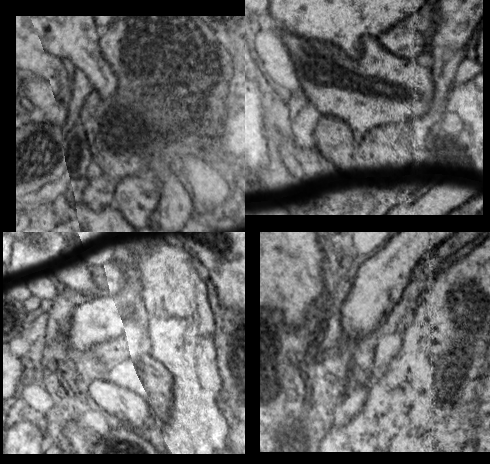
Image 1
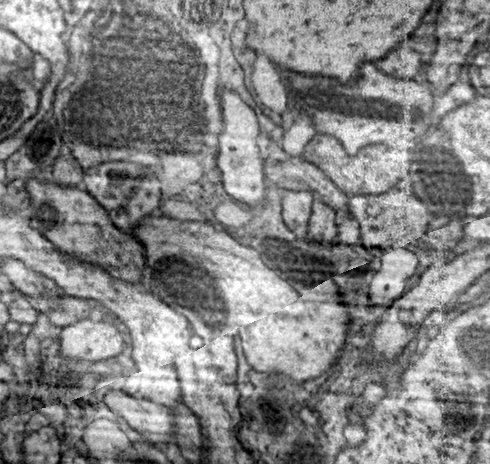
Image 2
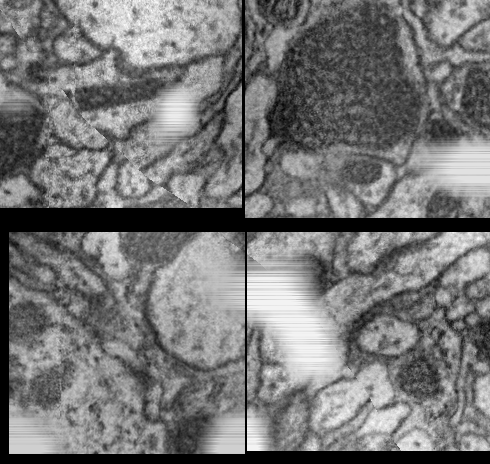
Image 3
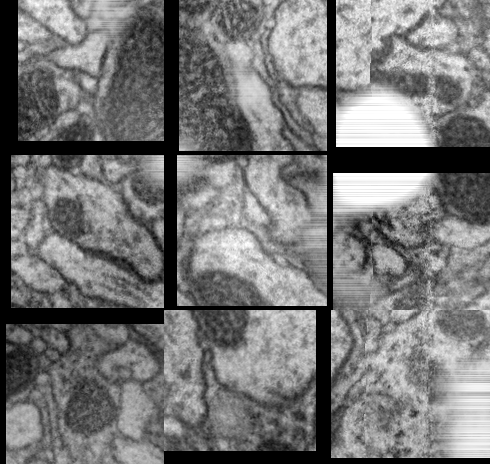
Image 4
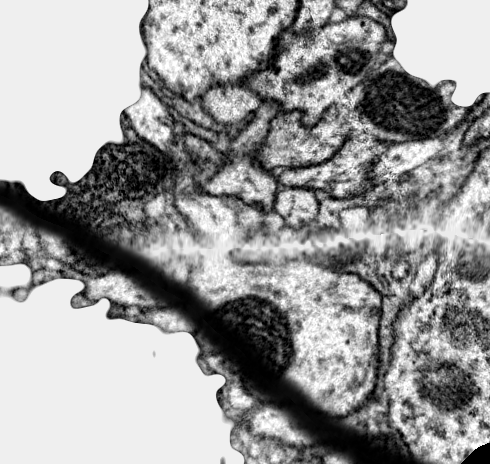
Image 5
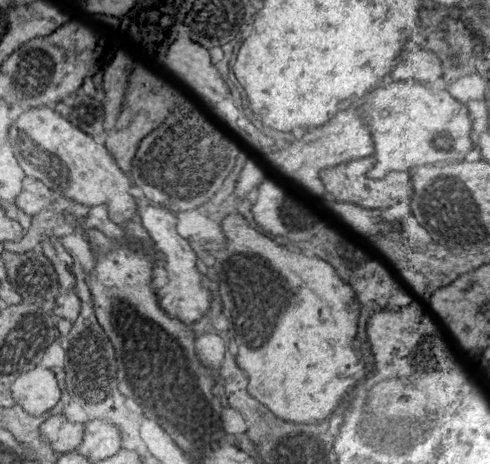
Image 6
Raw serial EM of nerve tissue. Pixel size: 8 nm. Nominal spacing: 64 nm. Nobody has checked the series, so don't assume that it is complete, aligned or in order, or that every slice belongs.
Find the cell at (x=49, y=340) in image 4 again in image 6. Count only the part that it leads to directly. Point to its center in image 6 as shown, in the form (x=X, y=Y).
(x=67, y=305)

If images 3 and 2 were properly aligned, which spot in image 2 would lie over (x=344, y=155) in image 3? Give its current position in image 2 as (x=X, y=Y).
(x=139, y=160)

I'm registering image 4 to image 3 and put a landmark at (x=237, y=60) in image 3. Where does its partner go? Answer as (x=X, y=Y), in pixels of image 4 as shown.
(x=276, y=82)

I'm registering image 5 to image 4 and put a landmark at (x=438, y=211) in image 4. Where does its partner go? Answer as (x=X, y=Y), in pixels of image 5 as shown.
(x=385, y=145)

